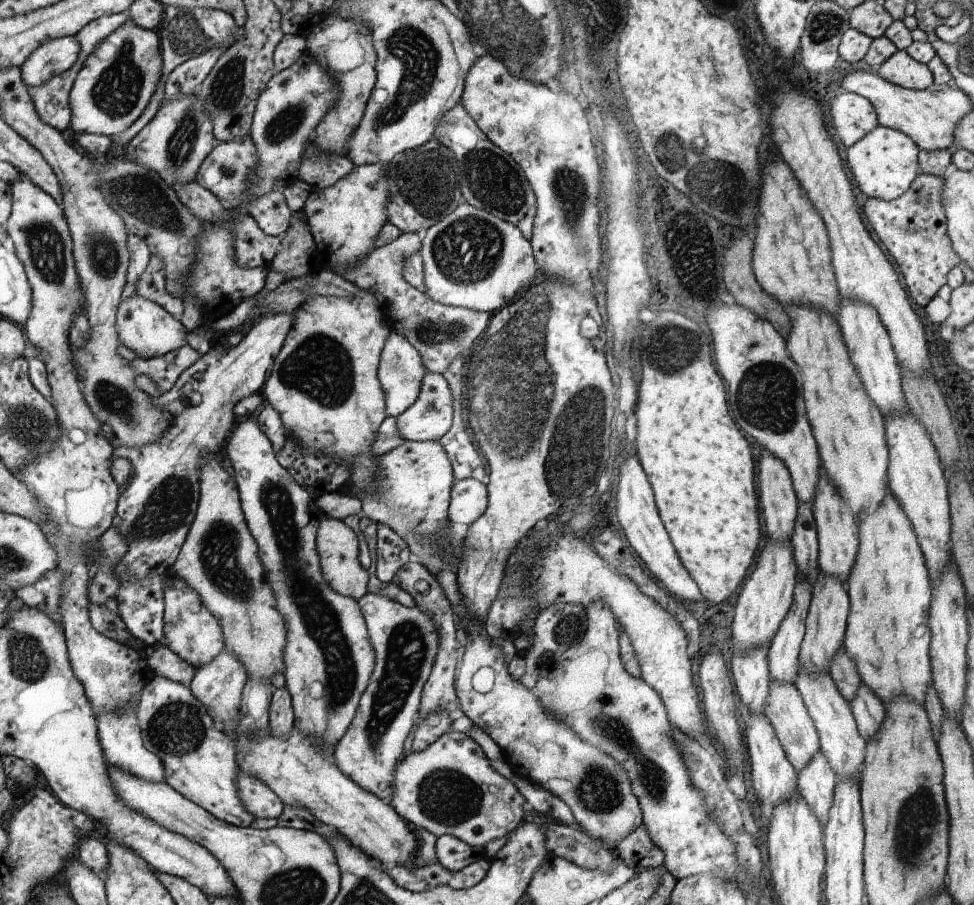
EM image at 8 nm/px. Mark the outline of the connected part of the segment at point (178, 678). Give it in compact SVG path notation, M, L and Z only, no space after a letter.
M156 643L145 648L145 657L154 675L162 675L180 684L191 684L197 669L182 660L166 645Z

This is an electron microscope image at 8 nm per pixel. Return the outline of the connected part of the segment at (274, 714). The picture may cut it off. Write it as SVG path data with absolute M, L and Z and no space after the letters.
M285 687L274 689L269 704L269 728L276 736L287 737L295 726L293 702Z

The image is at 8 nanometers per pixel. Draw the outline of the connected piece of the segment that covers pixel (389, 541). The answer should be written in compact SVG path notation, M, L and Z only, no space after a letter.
M377 523L377 554L374 569L380 582L390 583L412 558L407 542L387 524Z

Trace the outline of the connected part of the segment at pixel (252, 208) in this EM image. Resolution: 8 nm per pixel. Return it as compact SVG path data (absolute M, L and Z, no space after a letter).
M282 189L252 199L245 210L267 235L277 237L281 237L289 229L294 216L294 212L286 205Z

